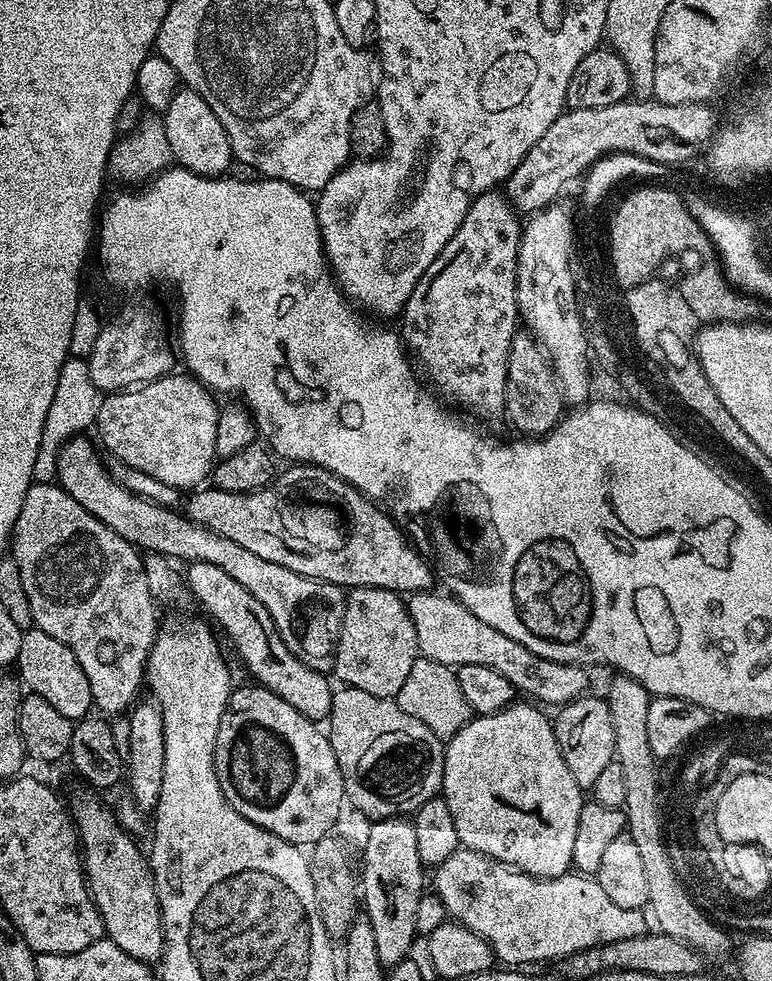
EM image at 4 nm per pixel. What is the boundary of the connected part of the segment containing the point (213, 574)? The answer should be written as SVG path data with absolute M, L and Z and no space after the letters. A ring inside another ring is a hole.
M193 560L187 565L186 588L192 591L192 596L224 627L226 635L232 639L236 652L242 663L248 667L248 672L256 676L257 685L268 688L278 694L294 710L302 713L307 720L320 722L332 710L333 685L328 685L329 677L323 672L306 666L290 650L286 650L286 642L278 634L274 622L270 618L270 610L242 586L242 582L230 578L222 566L214 566L210 562Z

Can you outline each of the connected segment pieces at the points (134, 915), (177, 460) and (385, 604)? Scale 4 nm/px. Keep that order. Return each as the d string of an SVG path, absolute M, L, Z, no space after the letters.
M84 800L80 805L77 806L76 812L74 808L74 823L76 826L76 834L82 845L82 863L84 866L84 879L88 882L88 890L92 898L93 904L95 904L96 909L100 911L100 917L102 918L102 922L104 923L104 931L106 933L107 939L113 940L119 948L122 950L126 950L126 954L130 954L134 958L138 958L139 960L143 960L145 962L156 962L159 961L160 955L164 952L164 934L160 927L160 903L158 902L158 894L156 893L156 883L154 882L154 878L152 877L152 866L147 855L144 856L140 853L140 848L138 845L132 841L133 833L129 831L127 828L123 828L120 825L120 821L118 819L117 813L115 811L112 812L107 808L104 804L99 804L98 801L92 800Z
M169 374L160 377L159 380L152 380L149 384L105 395L94 428L95 431L100 431L99 443L104 443L108 447L107 451L121 459L126 466L142 470L143 473L150 474L159 482L169 483L172 487L192 490L209 479L214 461L217 459L216 431L220 408L218 403L216 404L217 397L195 376L176 375Z
M385 588L351 589L343 604L340 637L336 643L334 657L334 676L340 679L339 683L350 688L366 690L366 694L374 694L378 698L395 698L398 690L402 690L402 682L406 682L406 674L410 674L410 666L414 666L417 659L416 631L405 597L399 592L391 592Z

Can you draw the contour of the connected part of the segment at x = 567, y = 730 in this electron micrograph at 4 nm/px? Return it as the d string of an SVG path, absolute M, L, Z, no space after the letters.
M585 694L563 705L560 712L554 716L556 741L558 750L566 762L566 770L574 774L574 782L578 782L581 790L591 790L594 782L602 775L602 769L610 766L615 757L615 738L613 719L610 716L610 707L607 706L603 695L592 696Z

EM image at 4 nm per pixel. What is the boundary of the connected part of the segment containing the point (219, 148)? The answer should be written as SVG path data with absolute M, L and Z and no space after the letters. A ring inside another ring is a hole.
M181 90L174 94L174 102L162 113L166 138L170 142L173 161L179 167L185 168L196 176L220 178L231 164L234 164L230 138L218 122L214 110L198 93L191 90Z

